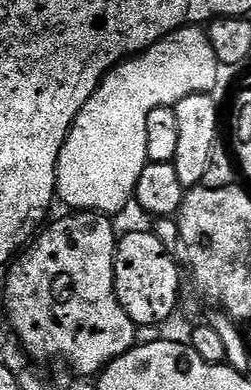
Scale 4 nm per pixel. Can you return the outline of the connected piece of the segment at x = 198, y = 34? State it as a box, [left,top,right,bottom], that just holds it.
[56,27,220,215]

